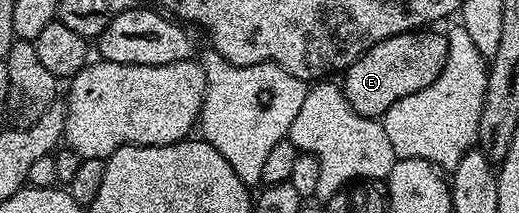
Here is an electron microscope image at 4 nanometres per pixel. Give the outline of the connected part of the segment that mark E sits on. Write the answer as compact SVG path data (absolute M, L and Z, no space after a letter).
M412 31L393 35L373 47L369 47L369 51L365 51L365 55L358 57L347 68L341 77L341 88L349 107L353 107L353 111L357 115L382 118L383 113L389 111L389 107L393 107L393 103L397 103L397 99L405 99L405 95L413 95L425 87L429 87L433 83L433 79L437 79L437 75L441 75L447 62L447 38L442 32L431 32L435 31Z

